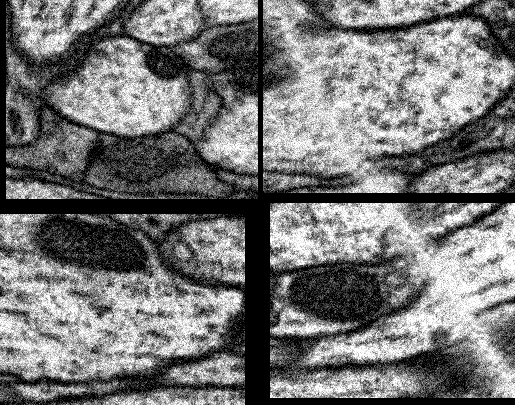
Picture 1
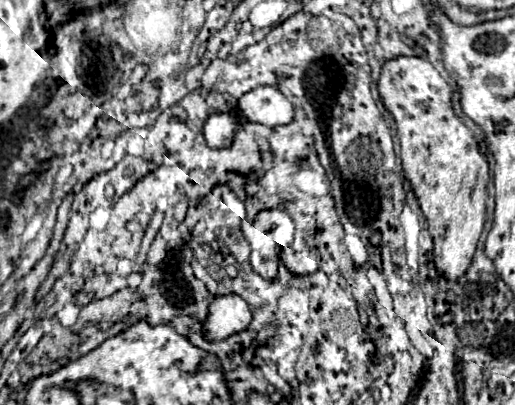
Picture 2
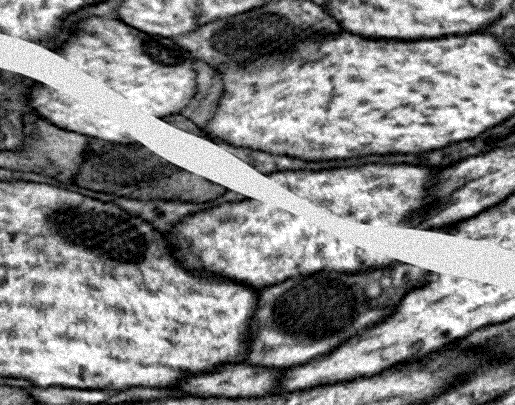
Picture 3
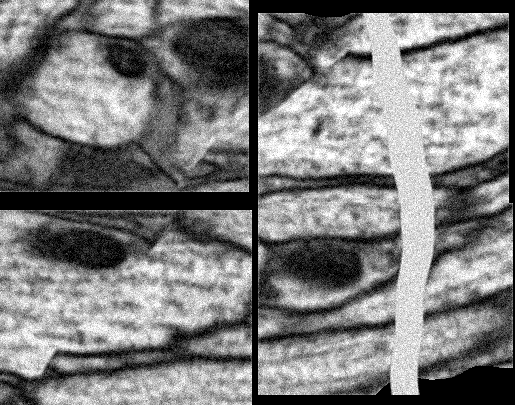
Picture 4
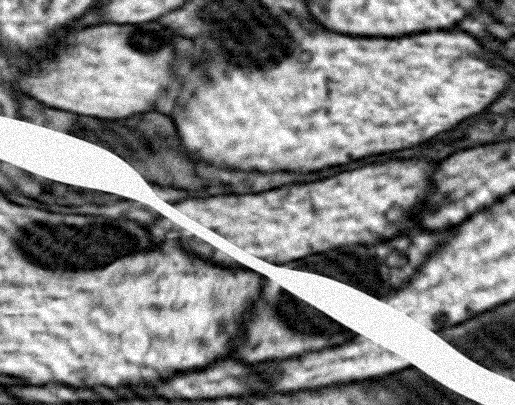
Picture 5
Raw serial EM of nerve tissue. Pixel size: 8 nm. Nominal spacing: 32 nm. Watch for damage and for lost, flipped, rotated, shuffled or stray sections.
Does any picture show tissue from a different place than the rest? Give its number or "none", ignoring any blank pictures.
2

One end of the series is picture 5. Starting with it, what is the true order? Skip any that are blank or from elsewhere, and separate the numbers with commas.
5, 1, 3, 4

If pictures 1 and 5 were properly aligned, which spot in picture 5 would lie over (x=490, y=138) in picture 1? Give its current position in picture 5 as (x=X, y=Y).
(x=491, y=129)

